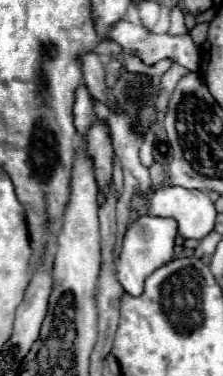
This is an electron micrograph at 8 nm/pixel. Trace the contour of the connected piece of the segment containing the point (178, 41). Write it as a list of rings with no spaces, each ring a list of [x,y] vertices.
[[[124,19],[122,23],[112,25],[106,37],[114,39],[126,51],[136,51],[146,65],[154,65],[160,59],[172,59],[188,71],[198,71],[198,47],[188,33],[176,37],[158,35]]]

